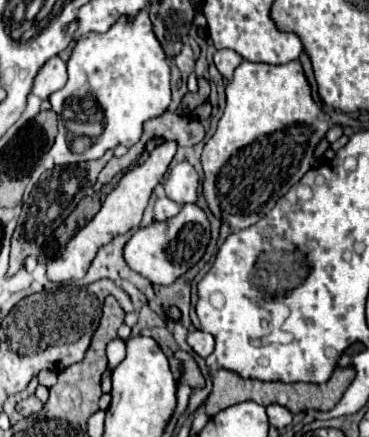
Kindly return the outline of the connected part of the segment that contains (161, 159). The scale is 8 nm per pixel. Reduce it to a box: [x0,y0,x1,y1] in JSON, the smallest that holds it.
[48,142,177,284]

